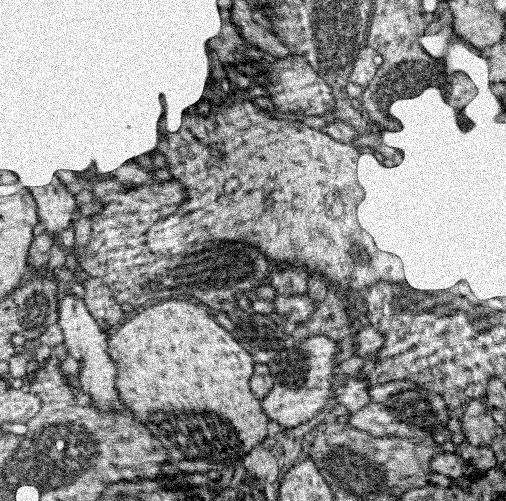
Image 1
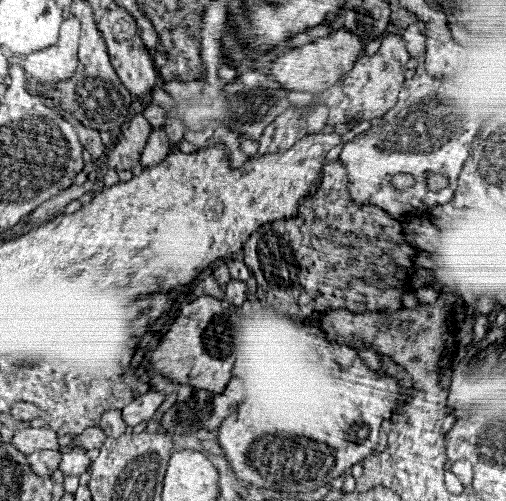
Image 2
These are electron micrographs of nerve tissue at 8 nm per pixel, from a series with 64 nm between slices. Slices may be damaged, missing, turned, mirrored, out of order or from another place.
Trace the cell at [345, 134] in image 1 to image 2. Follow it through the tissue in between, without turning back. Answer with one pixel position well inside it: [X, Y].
[250, 105]

